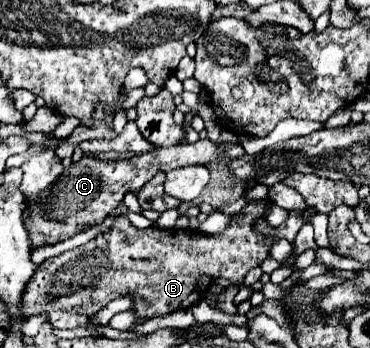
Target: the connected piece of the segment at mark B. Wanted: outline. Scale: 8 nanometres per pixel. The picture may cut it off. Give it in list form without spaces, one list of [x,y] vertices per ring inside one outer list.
[[[266,201],[246,205],[240,213],[232,215],[230,225],[222,233],[214,233],[214,235],[204,235],[204,233],[190,235],[184,229],[178,229],[178,231],[158,229],[158,227],[136,229],[126,215],[120,215],[108,231],[100,233],[98,237],[94,237],[86,245],[64,251],[56,257],[46,259],[42,265],[38,265],[32,279],[28,281],[28,285],[24,289],[20,315],[22,315],[22,319],[30,319],[34,315],[42,315],[42,313],[48,315],[56,309],[62,309],[62,311],[72,311],[72,313],[76,311],[76,313],[84,313],[84,315],[92,317],[106,303],[110,303],[116,297],[124,297],[124,295],[134,297],[132,311],[136,313],[136,319],[152,319],[158,315],[168,315],[178,309],[188,309],[194,303],[202,301],[204,291],[210,287],[212,279],[222,277],[222,279],[230,279],[234,283],[244,281],[246,273],[252,267],[258,267],[268,257],[268,251],[270,251],[270,245],[274,243],[274,239],[264,239],[264,235],[254,235],[254,231],[252,231],[252,219],[264,217],[264,211],[268,207],[270,207],[270,203],[266,203]]]

